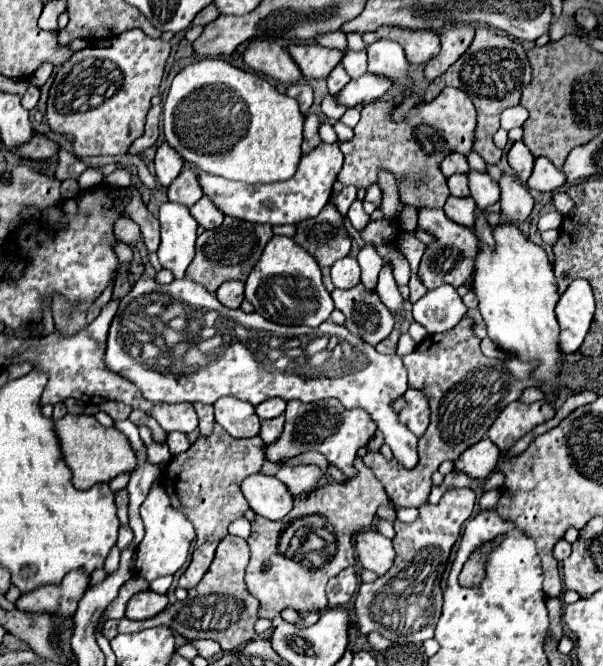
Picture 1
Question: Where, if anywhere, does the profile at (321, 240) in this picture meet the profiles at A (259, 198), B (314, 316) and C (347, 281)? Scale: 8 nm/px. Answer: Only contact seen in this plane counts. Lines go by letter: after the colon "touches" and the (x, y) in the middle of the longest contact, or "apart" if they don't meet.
A: touches (314, 216)
B: touches (307, 251)
C: touches (339, 259)

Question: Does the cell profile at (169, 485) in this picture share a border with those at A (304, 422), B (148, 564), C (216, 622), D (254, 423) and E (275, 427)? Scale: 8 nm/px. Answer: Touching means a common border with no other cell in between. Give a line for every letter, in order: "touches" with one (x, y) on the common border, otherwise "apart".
A: touches (266, 452)
B: touches (179, 511)
C: touches (210, 565)
D: touches (232, 435)
E: touches (262, 440)

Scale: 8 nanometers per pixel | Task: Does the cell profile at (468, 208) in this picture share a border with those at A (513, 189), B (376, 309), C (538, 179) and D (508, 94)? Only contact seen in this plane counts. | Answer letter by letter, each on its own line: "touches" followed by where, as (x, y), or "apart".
A: apart
B: apart
C: apart
D: apart

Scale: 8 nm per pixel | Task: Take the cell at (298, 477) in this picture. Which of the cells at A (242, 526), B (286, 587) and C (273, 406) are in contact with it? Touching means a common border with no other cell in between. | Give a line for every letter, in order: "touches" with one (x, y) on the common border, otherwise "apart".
A: apart
B: touches (307, 492)
C: apart

